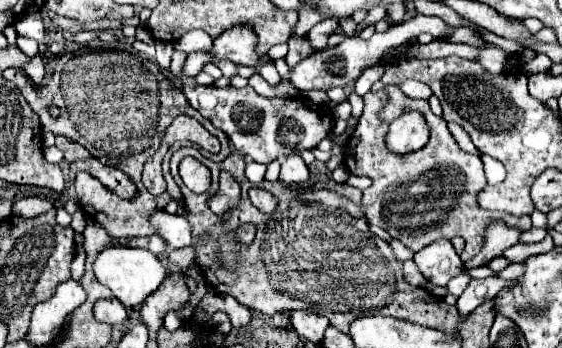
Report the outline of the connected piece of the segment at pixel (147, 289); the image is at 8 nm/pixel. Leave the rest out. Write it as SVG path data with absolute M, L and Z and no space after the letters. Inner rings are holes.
M107 247L101 251L93 263L95 277L101 285L109 287L113 295L127 307L137 309L167 277L163 263L147 249L129 249L129 247Z

